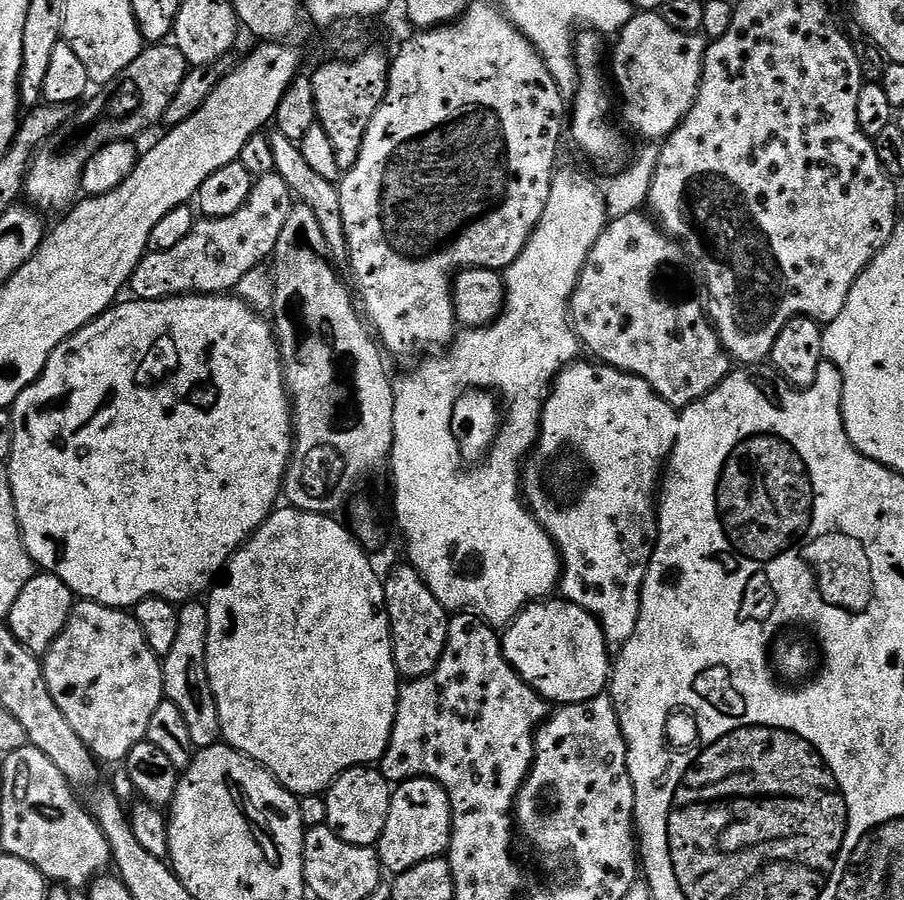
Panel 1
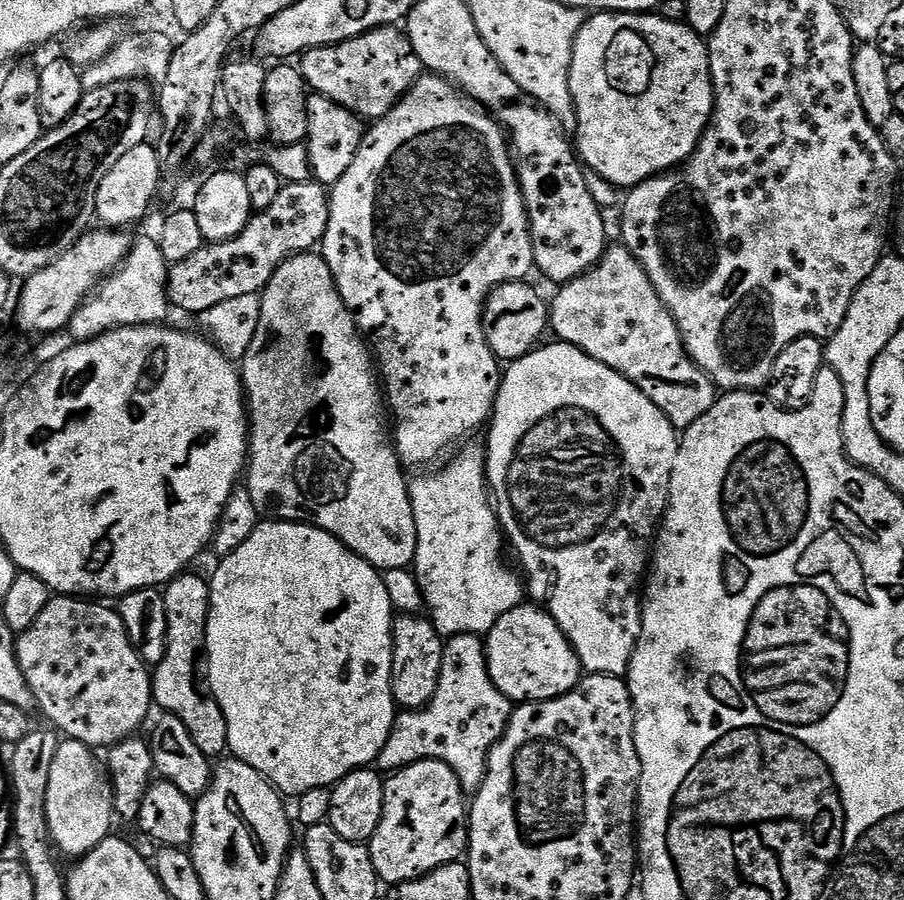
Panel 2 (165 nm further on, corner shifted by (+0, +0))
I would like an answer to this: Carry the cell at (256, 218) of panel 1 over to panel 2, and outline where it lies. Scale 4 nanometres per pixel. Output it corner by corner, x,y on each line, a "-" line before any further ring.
315,179
297,184
285,183
270,210
255,213
242,234
221,244
205,243
198,254
169,267
168,299
171,307
199,314
210,310
210,306
230,302
230,298
242,298
242,294
263,293
282,262
323,245
331,209
329,189

